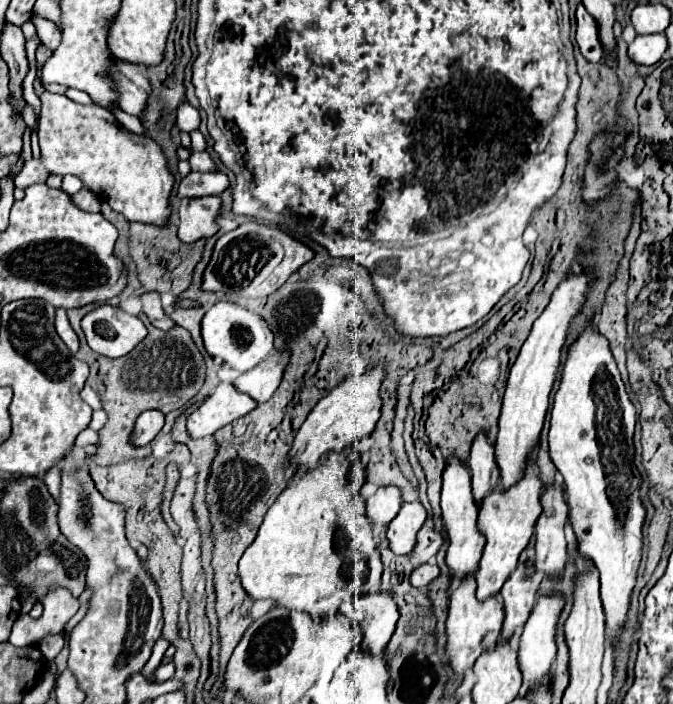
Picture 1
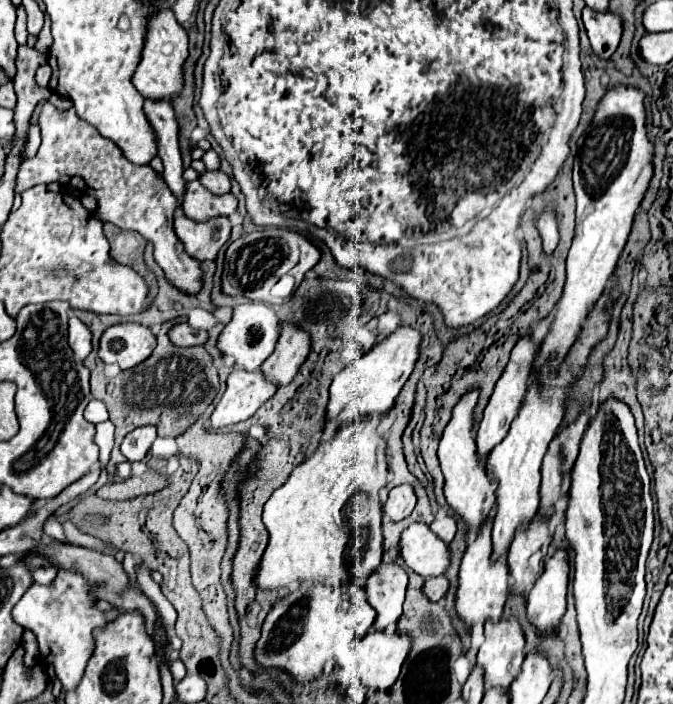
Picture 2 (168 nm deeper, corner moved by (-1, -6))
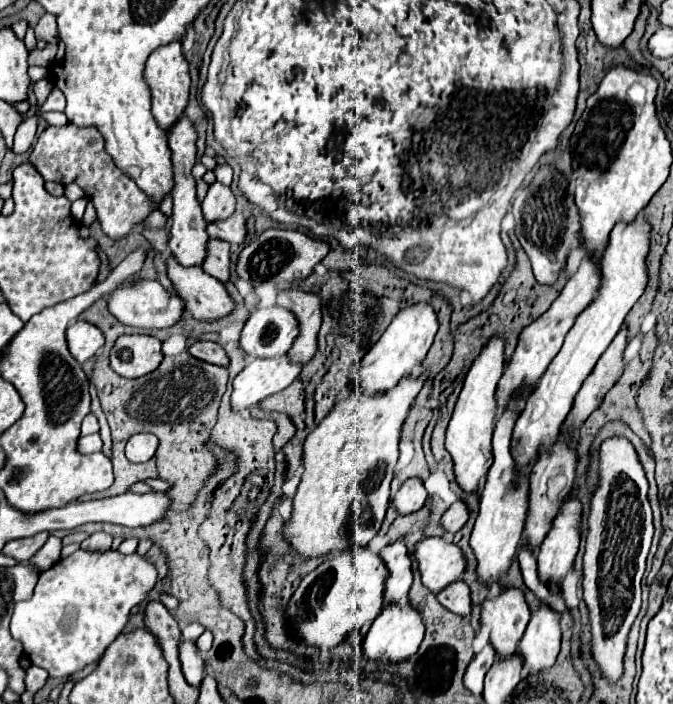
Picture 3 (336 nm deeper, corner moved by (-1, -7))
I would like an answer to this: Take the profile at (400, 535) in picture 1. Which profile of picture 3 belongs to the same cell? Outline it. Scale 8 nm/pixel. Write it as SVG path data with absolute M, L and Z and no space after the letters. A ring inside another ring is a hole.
M424 538L416 544L418 570L422 584L434 594L444 590L454 580L460 580L466 570L462 550L446 538Z

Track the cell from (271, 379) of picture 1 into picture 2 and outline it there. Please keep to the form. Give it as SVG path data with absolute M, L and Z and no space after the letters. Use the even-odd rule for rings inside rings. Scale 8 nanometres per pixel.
M284 323L276 349L262 363L260 371L274 385L278 387L288 385L296 377L308 353L310 353L310 337L306 335L306 331L298 331L298 327Z

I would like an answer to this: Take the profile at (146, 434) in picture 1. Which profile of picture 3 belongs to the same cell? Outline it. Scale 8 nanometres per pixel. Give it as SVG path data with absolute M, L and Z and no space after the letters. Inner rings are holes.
M134 434L126 444L126 458L130 462L146 462L156 454L158 438L154 434Z

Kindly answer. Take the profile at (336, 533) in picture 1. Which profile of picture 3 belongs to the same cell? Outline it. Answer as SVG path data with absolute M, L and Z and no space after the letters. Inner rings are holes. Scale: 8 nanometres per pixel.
M428 372L408 374L392 390L384 394L368 394L356 386L352 388L348 398L334 404L332 412L306 438L304 476L292 498L294 510L284 528L286 540L294 546L298 554L302 554L304 558L326 556L336 550L350 548L350 544L366 546L376 536L376 532L382 526L388 502L390 502L390 482L394 478L394 468L400 454L398 450L400 430L426 378L428 378Z

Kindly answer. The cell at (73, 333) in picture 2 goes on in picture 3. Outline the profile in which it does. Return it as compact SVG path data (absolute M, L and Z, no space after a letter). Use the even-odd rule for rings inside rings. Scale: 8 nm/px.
M76 320L72 326L66 330L66 340L68 340L68 350L70 354L84 364L90 360L102 346L104 346L104 334L100 328L96 328L90 322Z

